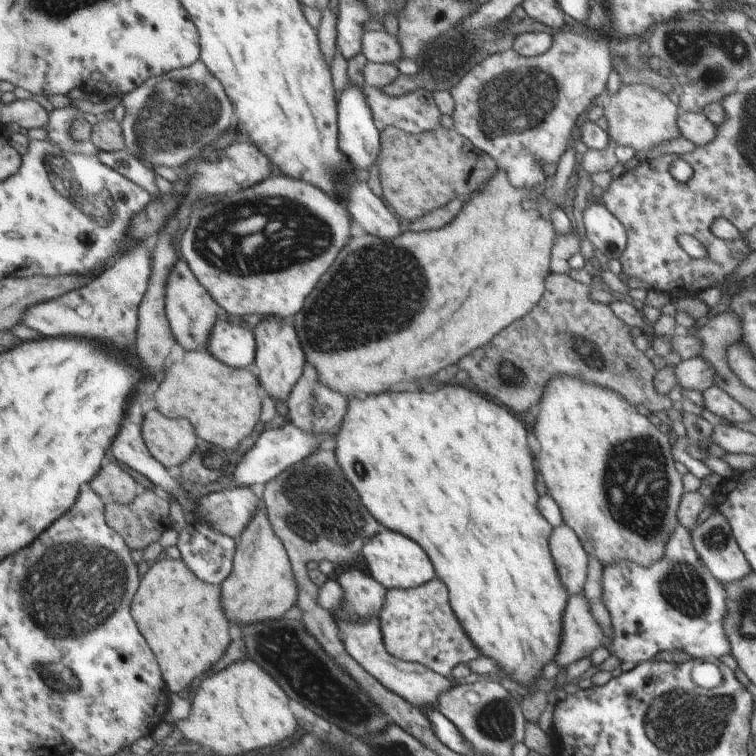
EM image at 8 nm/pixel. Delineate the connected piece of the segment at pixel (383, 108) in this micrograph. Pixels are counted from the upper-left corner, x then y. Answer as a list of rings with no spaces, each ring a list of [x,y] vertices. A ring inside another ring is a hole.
[[[368,84],[362,88],[374,124],[380,132],[394,126],[407,133],[421,133],[440,124],[442,114],[425,88],[400,96],[390,96]]]

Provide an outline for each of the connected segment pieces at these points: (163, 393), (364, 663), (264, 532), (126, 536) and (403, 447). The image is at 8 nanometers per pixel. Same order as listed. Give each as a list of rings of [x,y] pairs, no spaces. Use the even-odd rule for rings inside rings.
[[[200,348],[185,351],[180,362],[170,363],[166,378],[162,380],[160,388],[154,394],[156,406],[160,414],[166,418],[185,418],[191,422],[194,432],[199,439],[213,444],[224,450],[232,450],[246,438],[254,427],[260,427],[260,408],[263,391],[259,387],[259,380],[251,368],[232,368],[217,361],[206,349]]]
[[[378,617],[365,619],[363,623],[349,623],[343,619],[336,619],[339,631],[346,650],[350,652],[350,656],[360,663],[360,666],[371,674],[378,682],[382,683],[388,690],[401,696],[410,704],[419,709],[434,709],[437,706],[438,698],[442,693],[448,692],[454,685],[450,677],[442,676],[420,663],[411,663],[392,656],[386,652],[383,636],[380,628]],[[350,634],[350,636],[348,636]]]
[[[260,504],[239,537],[232,572],[221,584],[221,609],[229,622],[239,626],[280,619],[296,604],[298,591],[289,556],[273,531],[264,504]]]
[[[140,489],[131,503],[105,503],[104,514],[108,526],[118,532],[131,549],[144,549],[151,542],[158,541],[164,531],[173,528],[168,512],[169,502],[162,493]]]
[[[448,384],[438,388],[436,392],[384,392],[378,396],[366,396],[366,398],[350,397],[347,400],[347,409],[344,418],[336,430],[331,444],[328,446],[334,451],[336,460],[346,476],[346,480],[358,490],[360,502],[364,508],[386,528],[392,528],[396,532],[406,534],[408,538],[416,540],[426,554],[430,556],[436,574],[442,582],[446,582],[450,590],[450,606],[456,612],[458,620],[464,624],[466,634],[472,638],[476,648],[498,662],[502,668],[502,674],[522,685],[529,685],[548,662],[553,661],[560,644],[562,613],[566,606],[568,596],[564,587],[558,580],[556,566],[552,562],[550,550],[548,550],[548,536],[552,532],[552,526],[540,516],[538,510],[538,492],[534,486],[536,470],[535,460],[528,448],[528,434],[522,422],[514,414],[510,414],[504,406],[493,400],[484,398],[478,392],[472,392],[468,388]]]

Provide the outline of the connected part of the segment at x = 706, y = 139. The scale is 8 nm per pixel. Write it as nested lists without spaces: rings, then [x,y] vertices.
[[[680,110],[677,125],[681,136],[687,138],[696,147],[708,144],[715,138],[716,127],[703,112],[693,113]]]

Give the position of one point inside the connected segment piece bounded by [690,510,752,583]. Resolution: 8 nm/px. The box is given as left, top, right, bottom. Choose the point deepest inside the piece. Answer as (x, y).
(714, 541)

